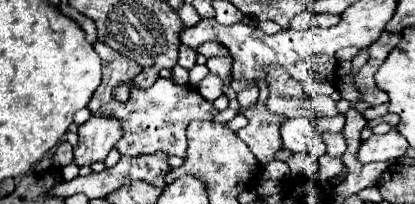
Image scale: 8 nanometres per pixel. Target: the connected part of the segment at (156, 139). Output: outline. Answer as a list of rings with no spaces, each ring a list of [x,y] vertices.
[[[102,42],[94,44],[94,50],[102,58],[102,84],[94,92],[88,110],[92,116],[106,116],[116,118],[122,122],[122,138],[116,142],[116,150],[124,156],[138,156],[138,154],[154,154],[164,152],[172,156],[186,156],[186,128],[192,120],[212,120],[212,116],[218,114],[218,110],[212,106],[212,102],[204,100],[194,88],[174,84],[168,78],[158,78],[156,84],[148,90],[136,88],[126,104],[120,104],[112,98],[112,88],[116,88],[124,80],[132,80],[142,70],[140,64],[134,60],[116,54],[112,48],[108,48]]]

